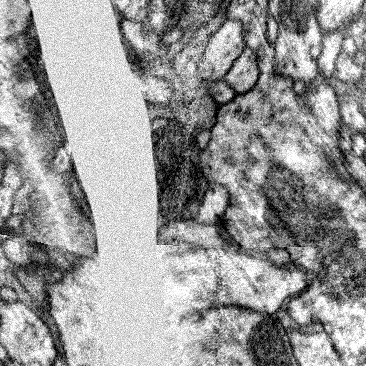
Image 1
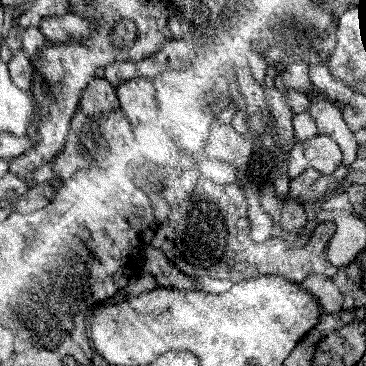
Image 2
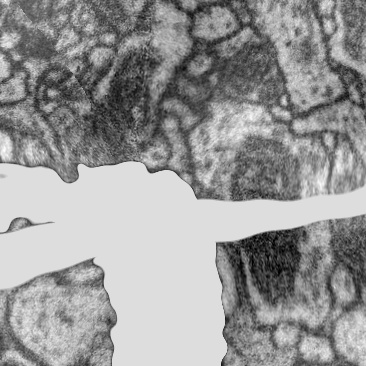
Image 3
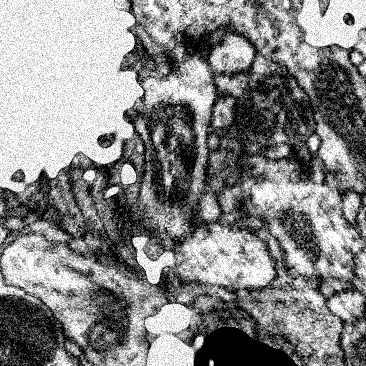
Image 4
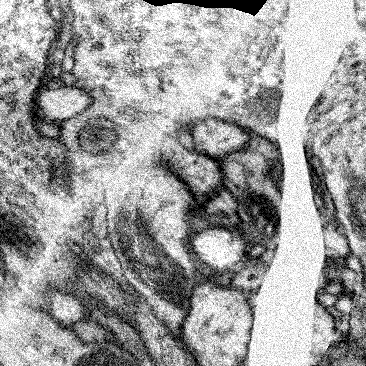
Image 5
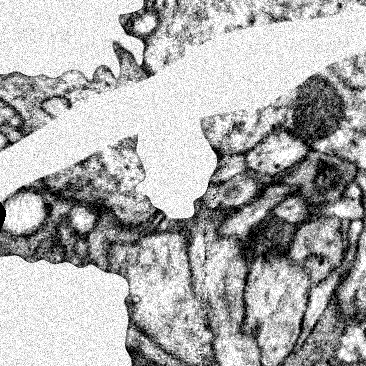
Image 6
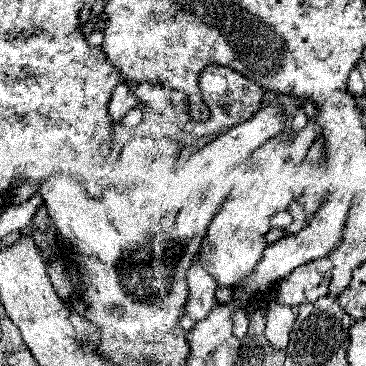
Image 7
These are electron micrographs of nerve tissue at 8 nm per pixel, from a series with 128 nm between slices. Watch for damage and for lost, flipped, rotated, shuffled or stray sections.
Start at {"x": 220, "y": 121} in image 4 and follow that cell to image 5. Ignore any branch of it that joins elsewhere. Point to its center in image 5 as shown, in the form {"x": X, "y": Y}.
{"x": 222, "y": 211}

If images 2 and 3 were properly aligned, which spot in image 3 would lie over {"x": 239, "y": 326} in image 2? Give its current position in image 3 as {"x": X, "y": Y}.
{"x": 94, "y": 322}

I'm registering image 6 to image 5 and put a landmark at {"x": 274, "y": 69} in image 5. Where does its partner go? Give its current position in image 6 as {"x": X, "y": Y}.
{"x": 325, "y": 75}

